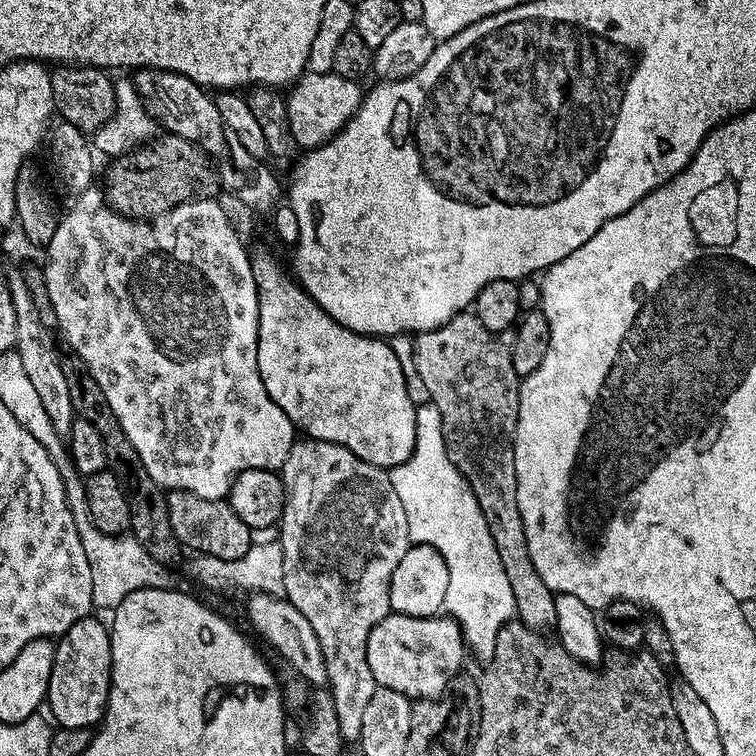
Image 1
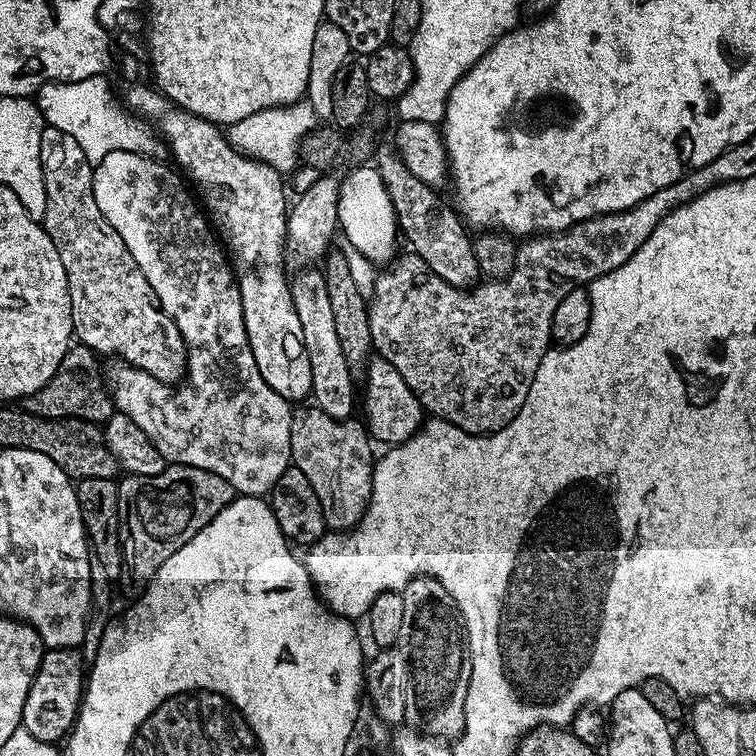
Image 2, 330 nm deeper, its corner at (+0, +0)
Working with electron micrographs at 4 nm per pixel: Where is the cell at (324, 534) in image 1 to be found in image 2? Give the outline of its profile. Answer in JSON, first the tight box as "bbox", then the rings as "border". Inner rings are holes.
{"bbox":[290,407,373,530],"border":[[[297,407],[290,422],[290,450],[292,464],[314,486],[318,502],[322,502],[324,523],[332,530],[351,530],[359,524],[368,509],[368,499],[372,493],[373,441],[367,427],[359,419],[335,420],[321,408]]]}

